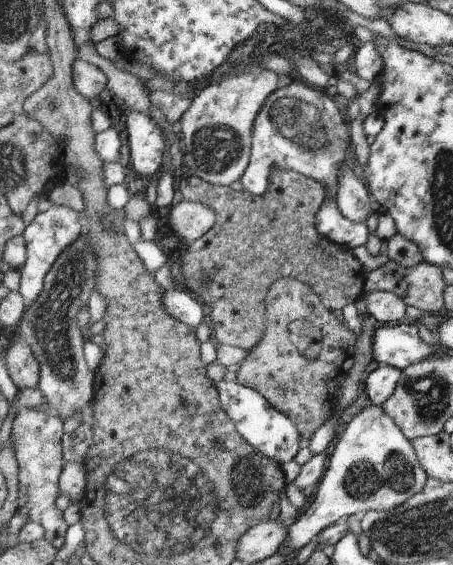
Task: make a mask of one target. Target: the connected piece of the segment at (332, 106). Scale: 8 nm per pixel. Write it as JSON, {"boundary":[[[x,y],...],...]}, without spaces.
{"boundary":[[[292,83],[279,87],[269,95],[253,123],[250,163],[239,179],[244,191],[263,195],[269,186],[273,168],[291,169],[319,181],[329,197],[336,197],[336,176],[339,165],[354,163],[351,144],[351,121],[343,115],[339,99],[331,91],[311,87],[308,83]]]}

